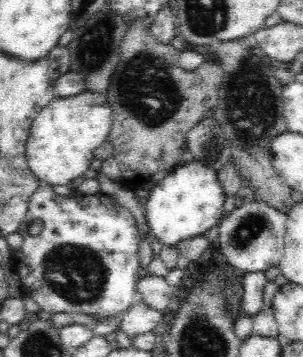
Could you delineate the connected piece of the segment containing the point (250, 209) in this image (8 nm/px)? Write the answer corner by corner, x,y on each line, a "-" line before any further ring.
254,199
236,206
221,219
219,241
226,260
243,273
265,272
279,266
284,256
287,234
287,213
262,201

